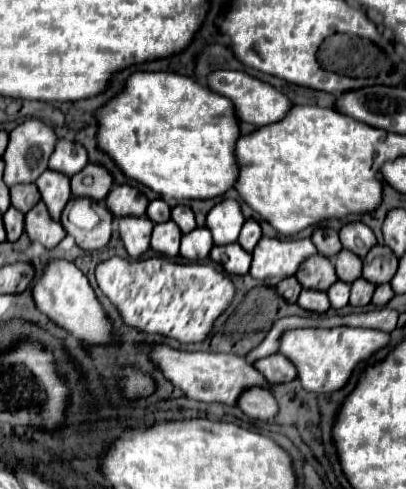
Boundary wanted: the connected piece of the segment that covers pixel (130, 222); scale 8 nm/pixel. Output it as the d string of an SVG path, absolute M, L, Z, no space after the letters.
M144 215L144 217L120 217L118 225L120 237L130 257L140 257L142 253L146 253L146 249L150 247L150 233L154 223Z

